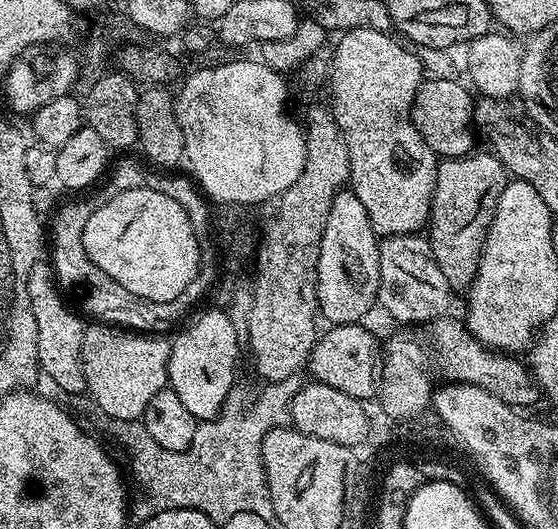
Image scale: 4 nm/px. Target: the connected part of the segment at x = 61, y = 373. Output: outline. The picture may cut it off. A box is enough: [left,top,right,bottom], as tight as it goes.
[28,262,88,393]

